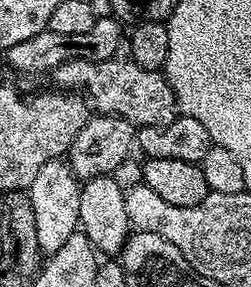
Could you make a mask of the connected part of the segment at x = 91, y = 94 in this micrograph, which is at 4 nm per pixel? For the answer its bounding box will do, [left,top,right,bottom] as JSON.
[50,59,178,127]

